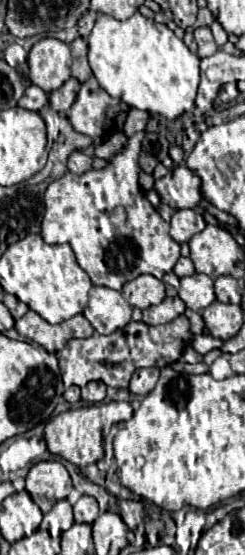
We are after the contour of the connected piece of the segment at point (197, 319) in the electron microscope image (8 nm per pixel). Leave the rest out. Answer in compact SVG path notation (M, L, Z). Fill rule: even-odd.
M188 308L185 310L184 315L190 321L191 332L193 333L193 335L203 334L205 324L201 315Z

